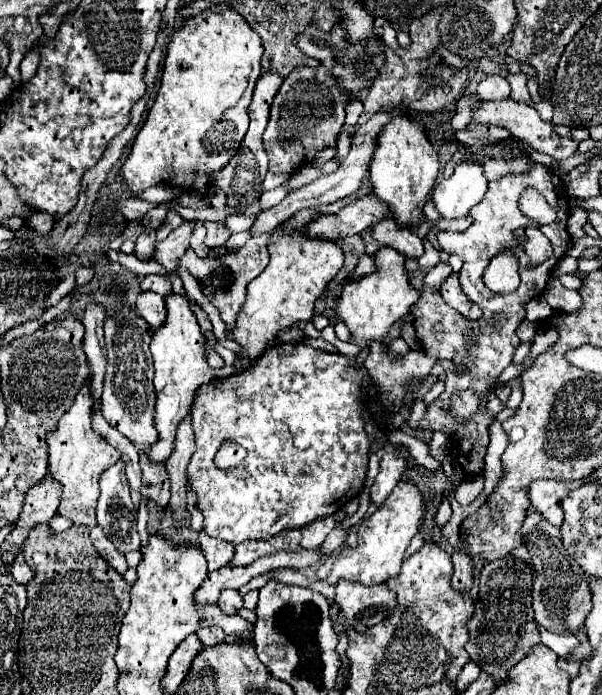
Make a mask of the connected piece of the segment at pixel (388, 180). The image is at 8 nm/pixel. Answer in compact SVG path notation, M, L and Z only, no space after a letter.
M398 115L396 119L392 117L388 127L384 127L380 135L378 149L370 165L370 181L374 187L374 195L382 203L388 203L388 209L400 227L412 227L424 219L422 207L428 201L428 193L436 185L438 173L438 153L428 141L428 135L422 131L422 125L408 115Z

